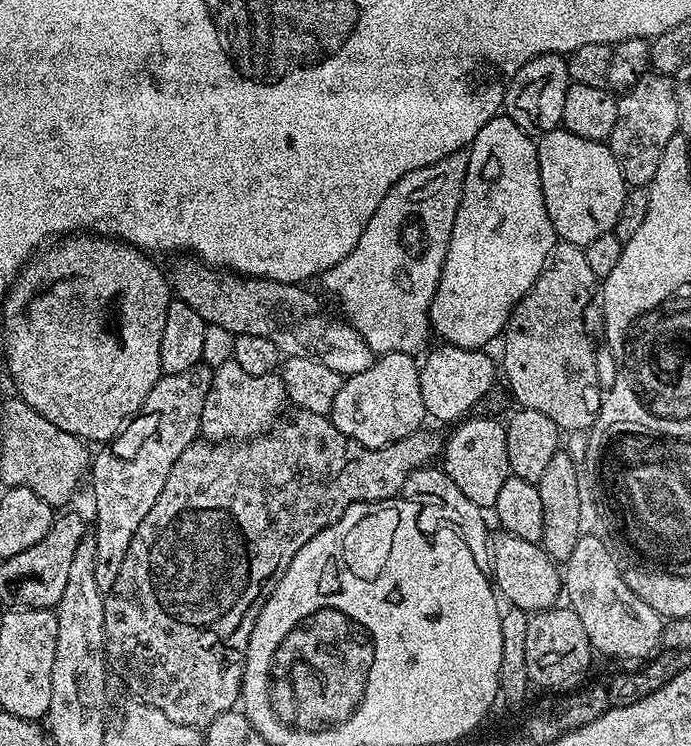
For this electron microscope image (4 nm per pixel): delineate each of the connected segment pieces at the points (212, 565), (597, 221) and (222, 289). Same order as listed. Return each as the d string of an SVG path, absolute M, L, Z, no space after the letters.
M301 408L290 412L275 425L274 430L259 438L249 438L243 442L197 442L186 450L182 450L182 458L174 462L174 470L170 470L170 478L166 478L166 486L162 486L162 494L158 494L158 502L154 502L150 514L146 514L138 530L134 530L134 539L130 541L130 550L126 550L122 570L114 586L105 595L104 650L111 671L115 675L117 672L124 679L125 686L132 691L131 695L135 699L142 704L149 704L162 710L162 714L166 714L173 722L182 722L186 726L204 730L210 722L214 722L214 718L218 718L218 714L233 711L237 707L250 634L254 630L254 622L264 605L266 585L269 581L277 573L287 570L294 554L298 554L298 550L302 550L302 546L306 546L306 542L310 542L314 534L326 530L326 526L342 518L347 508L362 502L391 500L399 497L403 493L406 478L410 478L414 470L429 467L435 461L432 459L435 456L437 459L442 452L442 436L436 432L417 430L393 444L387 444L381 448L367 448L354 442L354 438L346 438L346 434L342 434L342 430L338 430L338 426L334 426L334 422L328 416L314 414L310 410Z
M561 126L539 137L536 149L542 198L546 198L546 214L550 214L557 237L566 243L583 246L613 231L618 214L622 214L626 185L607 143L578 138L578 134L570 134Z
M184 264L179 268L176 276L173 275L172 288L177 299L194 308L207 325L221 327L233 337L262 334L262 338L270 338L270 342L278 346L281 357L314 358L342 378L362 374L362 370L372 364L374 354L370 346L366 346L351 324L312 312L312 296L303 292L301 285L193 265Z

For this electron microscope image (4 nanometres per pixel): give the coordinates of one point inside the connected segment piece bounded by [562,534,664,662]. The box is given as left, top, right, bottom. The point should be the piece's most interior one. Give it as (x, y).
(617, 621)

